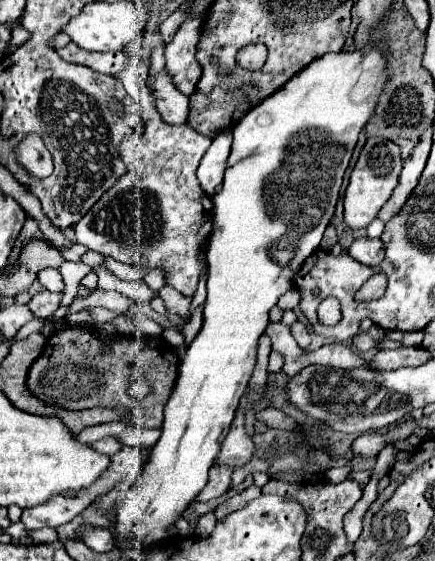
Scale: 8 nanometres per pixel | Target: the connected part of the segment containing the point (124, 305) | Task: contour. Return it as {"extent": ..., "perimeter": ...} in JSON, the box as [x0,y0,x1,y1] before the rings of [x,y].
{"extent":[68,291,132,314],"perimeter":[[[92,291],[86,298],[75,299],[70,304],[68,314],[80,312],[88,307],[106,307],[118,313],[130,313],[132,311],[132,301],[116,291]]]}

